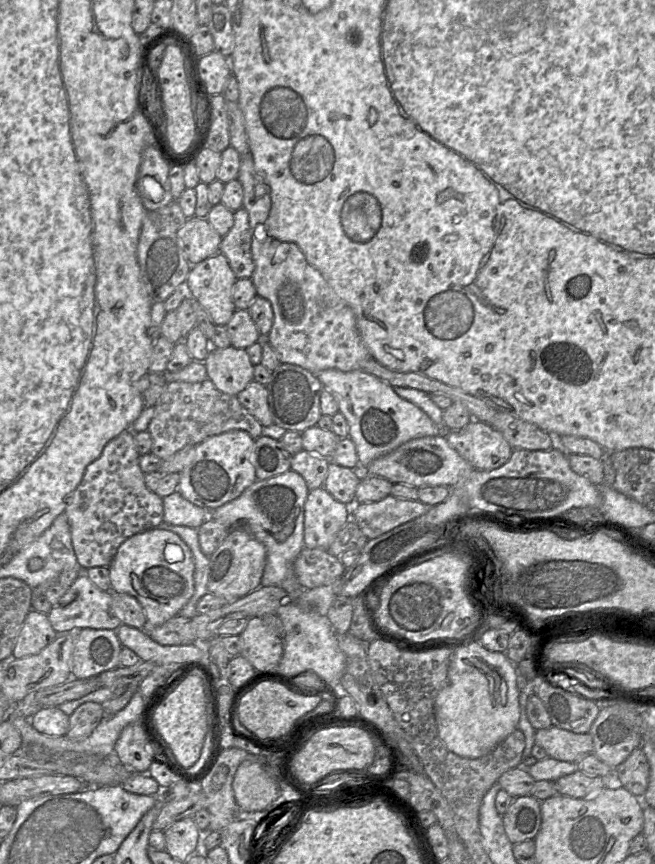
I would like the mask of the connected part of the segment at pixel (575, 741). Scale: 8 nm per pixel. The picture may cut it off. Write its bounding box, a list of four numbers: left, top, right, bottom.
[535,725,593,762]

